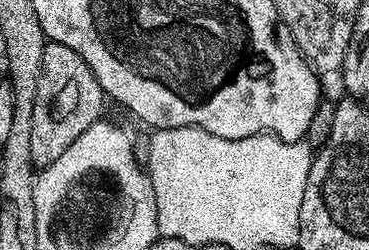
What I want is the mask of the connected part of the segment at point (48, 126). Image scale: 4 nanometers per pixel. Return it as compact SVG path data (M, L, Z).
M47 42L32 109L32 161L35 168L52 165L52 161L56 161L56 157L60 157L88 125L99 122L105 103L108 103L107 96L84 57L68 45Z

